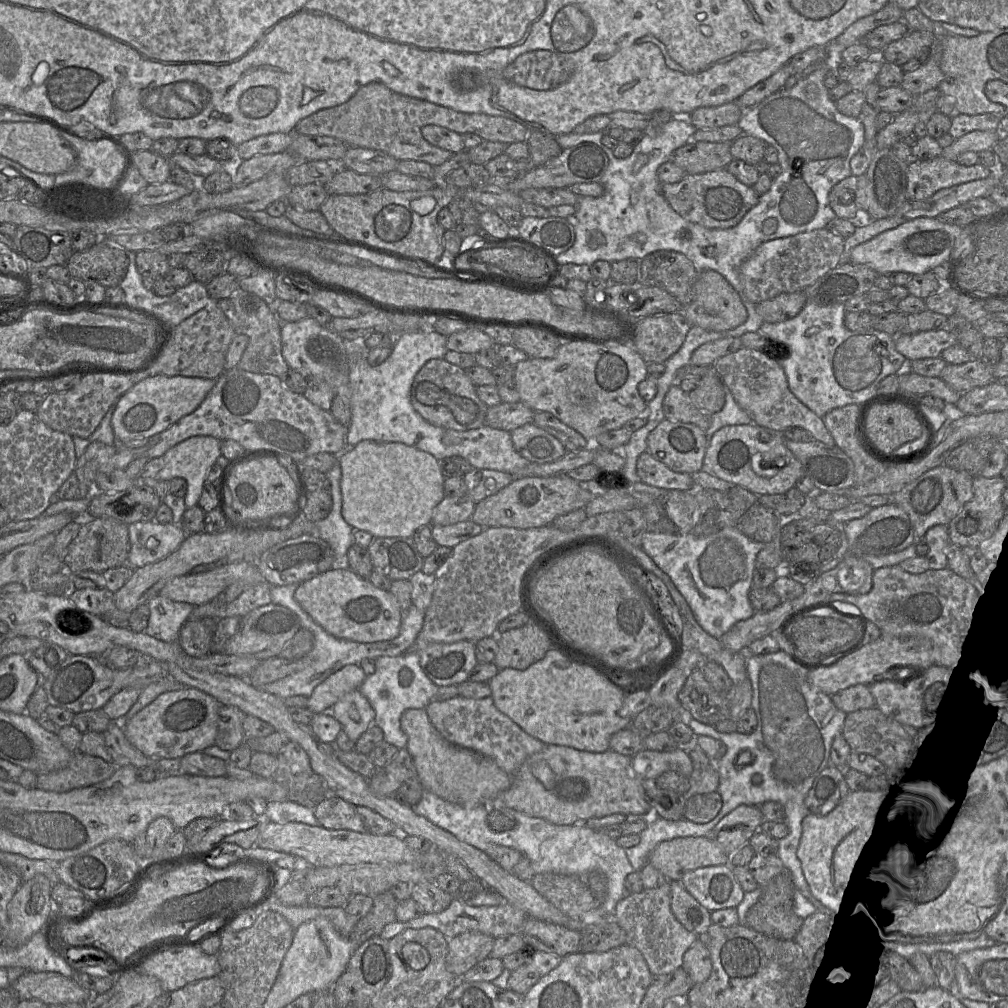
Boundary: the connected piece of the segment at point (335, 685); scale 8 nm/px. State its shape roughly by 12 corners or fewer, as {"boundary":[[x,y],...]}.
{"boundary":[[346,665],[317,685],[307,708],[315,714],[358,689],[367,675]]}

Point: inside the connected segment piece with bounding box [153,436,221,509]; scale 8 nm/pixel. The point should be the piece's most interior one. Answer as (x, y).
(191, 459)

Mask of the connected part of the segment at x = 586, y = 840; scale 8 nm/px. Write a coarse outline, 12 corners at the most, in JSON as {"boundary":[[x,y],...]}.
{"boundary":[[428,790],[412,810],[483,852],[515,849],[534,876],[607,880],[614,917],[634,872],[625,849],[582,824],[556,825],[491,802]]}

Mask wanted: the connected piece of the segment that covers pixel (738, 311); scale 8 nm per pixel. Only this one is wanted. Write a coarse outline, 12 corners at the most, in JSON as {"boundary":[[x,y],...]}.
{"boundary":[[699,272],[682,313],[714,332],[748,317],[739,294],[721,274]]}

